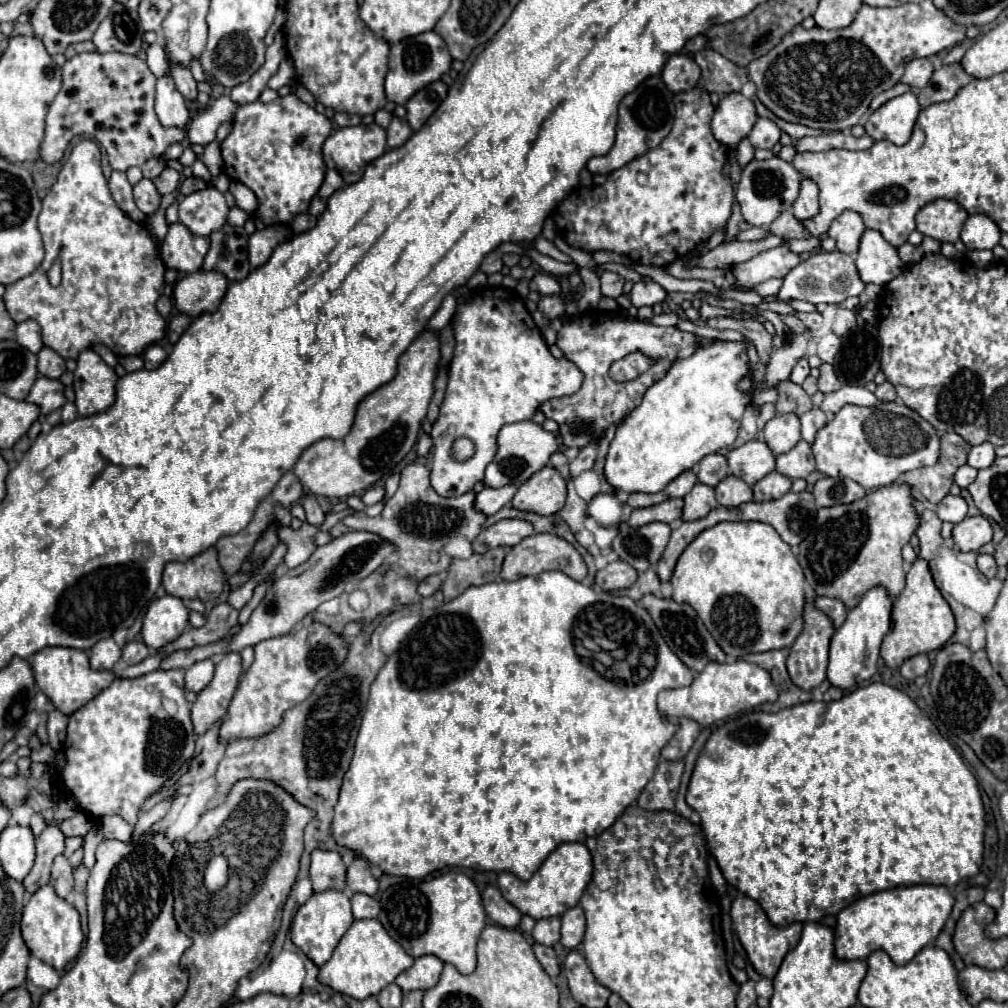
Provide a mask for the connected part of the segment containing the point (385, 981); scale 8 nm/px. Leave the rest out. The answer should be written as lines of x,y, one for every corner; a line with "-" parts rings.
359,919
353,921
349,931
341,937
331,959
323,967
319,967
319,981
353,999
363,999
377,995
411,965
413,957
407,955
395,939
391,939
391,935
383,929
383,925
377,919

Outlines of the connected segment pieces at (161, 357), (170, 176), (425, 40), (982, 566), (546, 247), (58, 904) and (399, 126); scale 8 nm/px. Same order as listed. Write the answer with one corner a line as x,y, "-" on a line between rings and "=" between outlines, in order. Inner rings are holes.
158,344
150,345
147,347
147,351
143,353
143,361
145,361
145,367
147,367
147,369
159,367
159,365
165,361
165,357
167,357
165,349
=
165,167
163,173
161,173
157,179
153,179
153,183
155,183
155,187
159,189
161,195
177,191
179,181
181,181
181,173
175,171
175,169
169,169
169,167
=
435,31
419,33
415,37
409,37
409,39
403,39
395,45
391,45
389,73
385,79
387,99
397,105
405,105
411,95
415,95
419,89
423,89
423,85
429,85
429,83
441,79
441,75
445,75
451,69
451,61
453,59
451,59
449,51
445,49
445,41
=
979,553
979,557
977,557
977,567
979,567
979,571
981,571
985,577
989,577
989,579
997,575
997,565
995,565
993,555
981,555
981,553
=
539,235
534,241
534,247
542,254
550,256
558,261
564,263
572,263
573,261
569,256
562,253
553,243
=
51,885
39,887
27,901
23,909
23,919
21,919
21,933
23,939
31,951
31,955
39,957
51,967
63,969
69,961
73,961
81,949
83,943
83,929
79,921
77,909
61,899
=
393,117
391,125
387,127
387,145
389,149
395,149
395,147
401,147
409,137
411,137
411,127
407,125
405,119
399,119
399,117

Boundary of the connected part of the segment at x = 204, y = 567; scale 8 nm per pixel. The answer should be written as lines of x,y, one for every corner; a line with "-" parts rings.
213,547
185,563
171,561
165,565
163,571
165,591
181,599
195,599
195,597
201,601
217,599
219,593
223,591
223,583
225,573
217,563
217,551

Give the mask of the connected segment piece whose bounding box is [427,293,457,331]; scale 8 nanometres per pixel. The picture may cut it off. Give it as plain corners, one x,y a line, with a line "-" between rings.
449,293
449,295
443,299
443,303
441,303
439,311
431,317
431,321
429,321
429,327
427,327
427,329
439,331
439,329
443,329
445,325
449,325
449,323
451,323
451,319
453,319
453,315
455,315
455,309
457,309
457,301
455,301
455,297

